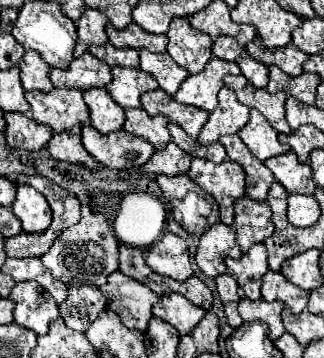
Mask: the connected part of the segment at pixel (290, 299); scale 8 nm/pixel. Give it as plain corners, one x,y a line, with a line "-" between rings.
268,271
262,279
262,299
264,301
282,301
294,313
302,313
308,305
308,291
290,283
282,273

